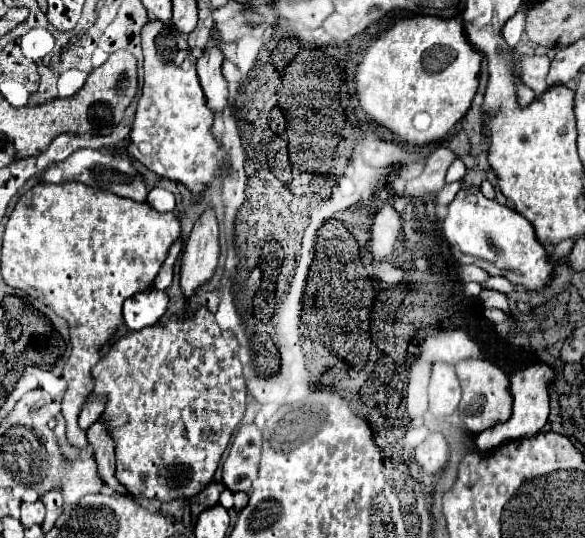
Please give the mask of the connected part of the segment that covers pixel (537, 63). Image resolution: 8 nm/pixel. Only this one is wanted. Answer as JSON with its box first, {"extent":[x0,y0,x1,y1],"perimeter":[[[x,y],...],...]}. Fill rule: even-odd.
{"extent":[522,55,550,95],"perimeter":[[[546,55],[522,57],[522,81],[536,95],[542,95],[548,89],[548,85],[546,85],[548,67],[550,67],[550,57],[546,57]]]}

